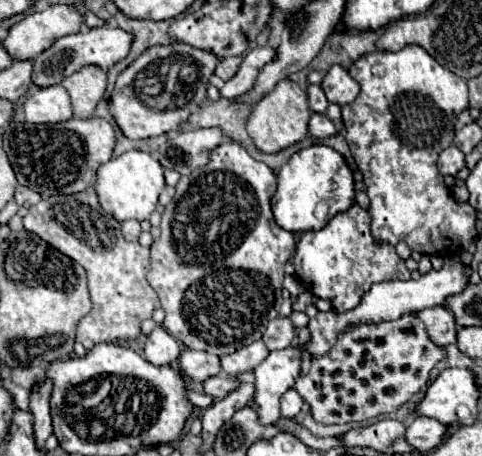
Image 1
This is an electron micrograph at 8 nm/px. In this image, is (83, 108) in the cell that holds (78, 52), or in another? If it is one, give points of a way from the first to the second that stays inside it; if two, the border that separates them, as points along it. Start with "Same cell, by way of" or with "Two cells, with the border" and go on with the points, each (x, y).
Two cells, with the border (61, 84), (66, 77), (73, 75), (86, 65), (97, 65), (107, 72)

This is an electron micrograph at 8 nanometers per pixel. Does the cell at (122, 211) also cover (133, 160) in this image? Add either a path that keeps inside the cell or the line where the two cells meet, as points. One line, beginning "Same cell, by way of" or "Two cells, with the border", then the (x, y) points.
Same cell, by way of (131, 179)

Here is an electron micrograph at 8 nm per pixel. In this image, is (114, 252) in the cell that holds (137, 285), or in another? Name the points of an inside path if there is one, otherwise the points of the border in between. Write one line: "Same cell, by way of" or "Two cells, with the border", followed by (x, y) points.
Same cell, by way of (129, 283)

